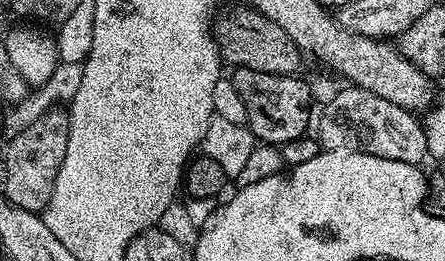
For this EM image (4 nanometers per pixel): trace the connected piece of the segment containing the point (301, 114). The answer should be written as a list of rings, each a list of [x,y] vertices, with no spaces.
[[[236,69],[230,78],[245,104],[248,113],[246,125],[251,127],[252,134],[260,143],[281,147],[287,141],[297,140],[307,134],[313,95],[305,83],[298,82],[298,77]]]

